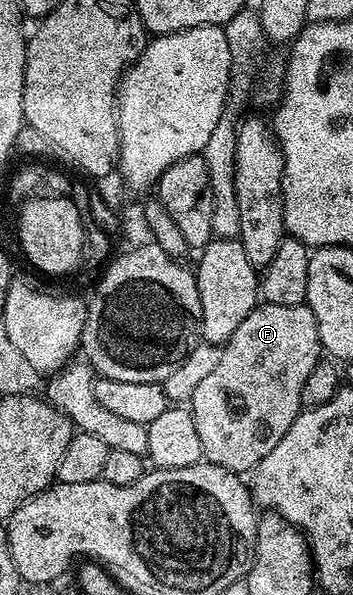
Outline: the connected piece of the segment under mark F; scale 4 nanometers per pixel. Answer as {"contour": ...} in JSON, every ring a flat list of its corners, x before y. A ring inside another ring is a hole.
{"contour":[[257,304,250,316,238,324,234,336,223,343,217,366,211,370,210,376,206,376,206,380,202,380,202,385,192,397,190,409,198,428,198,440,202,440,204,458,241,476,255,470,263,458,270,456,274,444,286,436,286,428,290,428,290,424,294,424,299,416,302,388,310,372,314,372,321,361,318,320,314,320,314,312,308,305]]}

